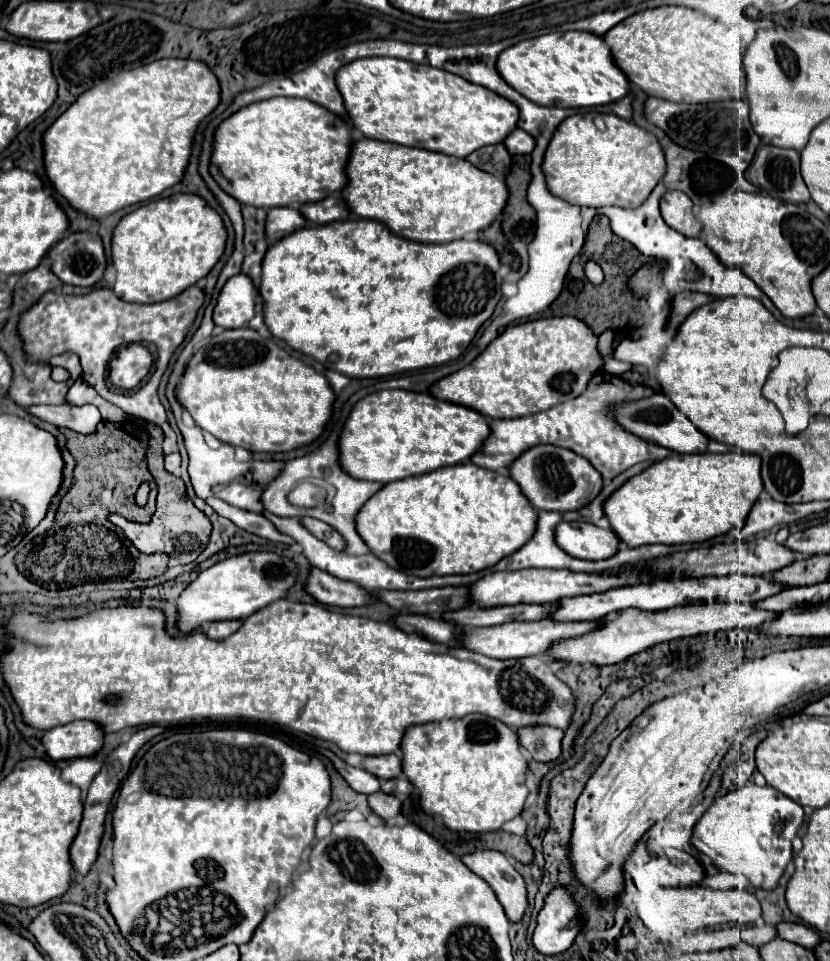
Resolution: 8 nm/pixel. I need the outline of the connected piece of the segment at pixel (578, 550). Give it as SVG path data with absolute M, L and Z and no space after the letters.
M561 522L555 530L557 544L575 558L605 560L617 554L619 536L609 528L599 528L589 522Z

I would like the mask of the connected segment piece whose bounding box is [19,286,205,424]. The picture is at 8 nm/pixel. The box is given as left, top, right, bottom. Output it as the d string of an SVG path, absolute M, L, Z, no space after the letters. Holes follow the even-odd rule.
M191 286L175 298L169 298L165 302L155 302L155 304L129 304L113 296L113 292L107 288L97 288L87 296L63 296L59 292L47 292L31 310L27 310L21 316L19 334L25 340L25 352L33 360L49 360L63 352L79 354L83 380L89 386L93 386L103 398L107 398L127 414L139 416L153 424L163 424L167 420L167 414L159 402L157 388L173 352L185 340L189 326L195 322L197 310L203 306L203 298L205 294L197 286ZM123 342L125 344L151 342L157 346L157 352L159 352L157 370L153 372L149 382L143 384L131 396L111 392L105 382L107 364Z

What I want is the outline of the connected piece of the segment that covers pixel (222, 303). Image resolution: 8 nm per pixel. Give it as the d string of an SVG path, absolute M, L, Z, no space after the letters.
M247 274L229 278L213 310L215 324L221 328L241 328L247 324L255 316L255 296L257 288Z

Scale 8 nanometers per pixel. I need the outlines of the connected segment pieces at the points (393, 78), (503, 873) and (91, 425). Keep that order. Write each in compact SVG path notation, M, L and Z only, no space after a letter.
M361 58L337 72L337 86L343 94L349 118L353 126L367 138L395 142L403 146L421 146L425 150L443 152L449 156L465 158L471 152L503 142L511 130L517 130L519 108L507 102L507 98L491 92L489 88L471 84L461 76L455 76L447 70L415 64L399 58Z
M481 850L465 854L461 860L469 870L473 870L493 888L511 922L523 918L523 912L527 908L527 888L521 874L509 864L509 860L501 852Z
M69 402L57 406L31 406L27 408L29 414L35 414L59 428L71 428L81 434L97 432L97 424L101 422L101 414L95 404L75 406Z

